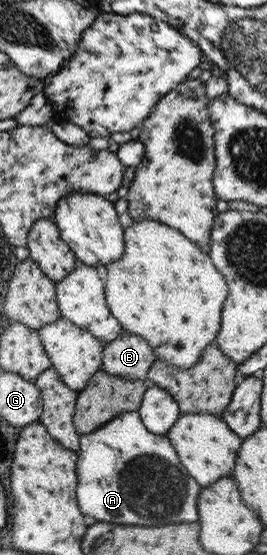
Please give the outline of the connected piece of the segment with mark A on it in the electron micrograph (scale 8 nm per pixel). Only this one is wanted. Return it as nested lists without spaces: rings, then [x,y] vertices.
[[[138,411],[124,412],[109,420],[108,423],[104,423],[98,430],[79,435],[75,475],[78,479],[76,481],[76,503],[78,503],[80,513],[90,515],[96,521],[110,521],[110,523],[122,523],[122,525],[168,525],[168,523],[180,523],[180,521],[196,521],[198,519],[198,513],[196,513],[196,497],[198,497],[201,486],[190,477],[190,474],[180,463],[169,439],[164,435],[155,435],[148,432],[140,421]]]

